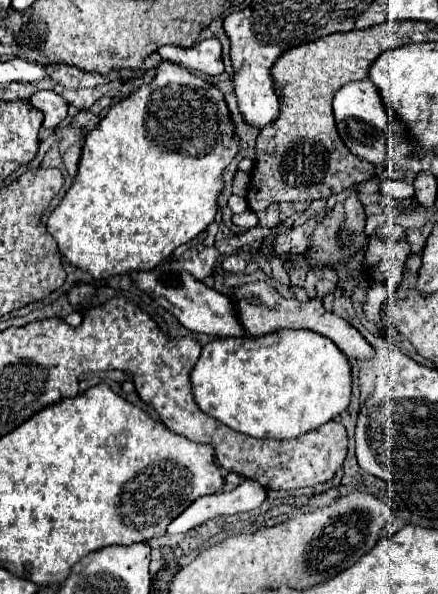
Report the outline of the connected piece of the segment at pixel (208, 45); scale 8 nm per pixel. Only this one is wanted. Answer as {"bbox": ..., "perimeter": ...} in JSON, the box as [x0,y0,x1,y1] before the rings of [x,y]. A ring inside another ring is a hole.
{"bbox":[158,37,224,75],"perimeter":[[[216,37],[206,39],[196,43],[190,49],[184,47],[160,47],[158,49],[160,57],[172,63],[182,63],[188,69],[202,71],[206,75],[220,75],[224,73],[224,63],[222,63],[222,45]]]}

